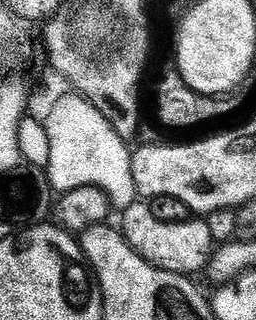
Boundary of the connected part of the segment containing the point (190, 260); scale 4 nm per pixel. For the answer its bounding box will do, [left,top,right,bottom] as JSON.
[120,200,212,276]

